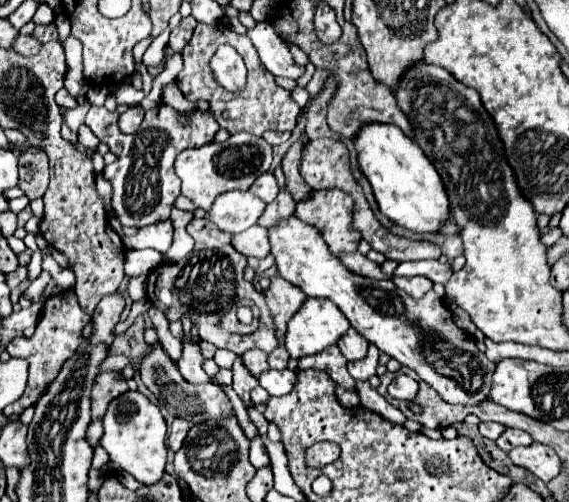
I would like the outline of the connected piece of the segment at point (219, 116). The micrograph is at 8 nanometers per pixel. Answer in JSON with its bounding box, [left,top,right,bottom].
[178,22,300,136]

